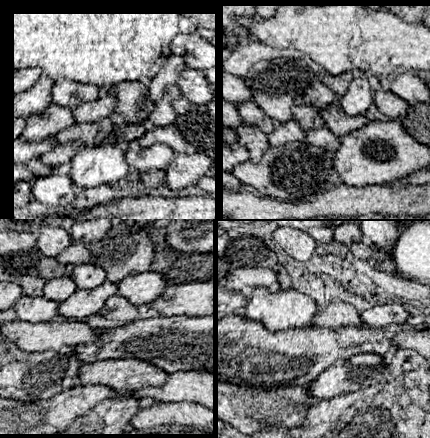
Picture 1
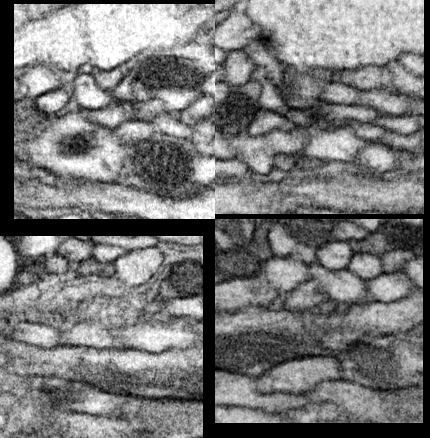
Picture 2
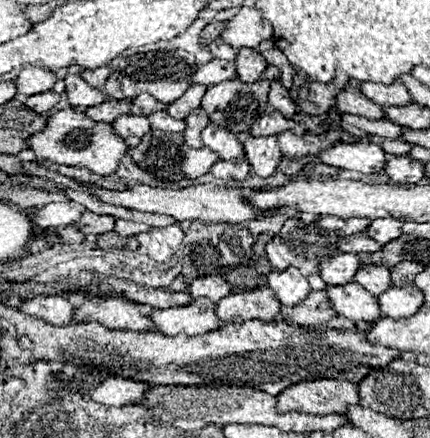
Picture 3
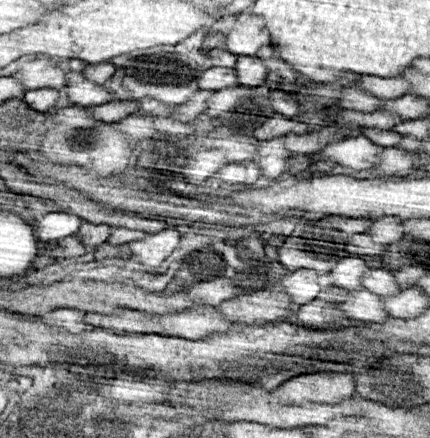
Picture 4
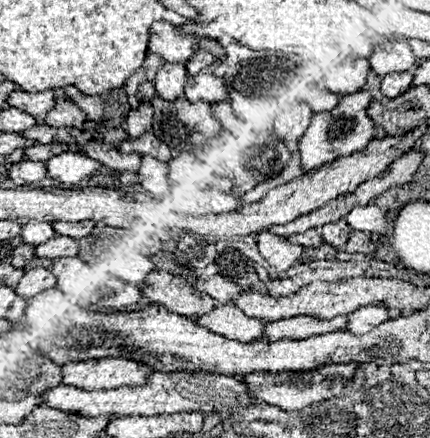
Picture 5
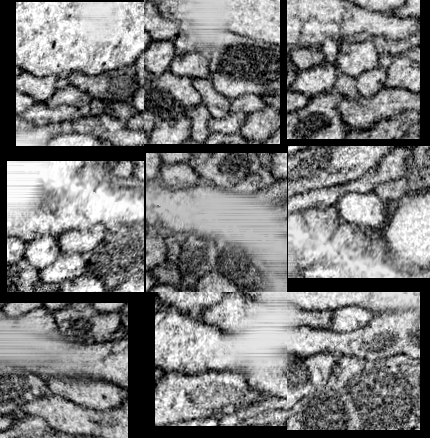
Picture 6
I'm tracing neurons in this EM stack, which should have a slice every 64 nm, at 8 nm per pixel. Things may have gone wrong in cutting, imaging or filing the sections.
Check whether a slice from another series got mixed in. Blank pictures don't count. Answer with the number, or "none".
none

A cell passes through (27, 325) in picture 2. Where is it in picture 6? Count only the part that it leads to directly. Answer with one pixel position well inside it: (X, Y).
(349, 319)

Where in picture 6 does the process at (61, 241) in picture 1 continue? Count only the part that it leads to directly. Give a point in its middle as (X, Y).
(43, 253)

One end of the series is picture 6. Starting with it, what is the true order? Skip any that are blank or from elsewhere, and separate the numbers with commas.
6, 5, 4, 3, 2, 1

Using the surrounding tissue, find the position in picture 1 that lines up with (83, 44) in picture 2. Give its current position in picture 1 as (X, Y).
(356, 47)

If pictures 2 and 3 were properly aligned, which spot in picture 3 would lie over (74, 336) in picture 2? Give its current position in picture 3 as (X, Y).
(84, 311)

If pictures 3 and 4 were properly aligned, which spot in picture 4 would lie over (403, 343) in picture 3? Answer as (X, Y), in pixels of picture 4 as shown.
(399, 337)

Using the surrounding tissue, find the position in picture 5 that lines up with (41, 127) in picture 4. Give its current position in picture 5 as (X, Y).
(388, 113)

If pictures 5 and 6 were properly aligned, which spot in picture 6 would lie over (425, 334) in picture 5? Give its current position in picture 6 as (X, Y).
(415, 332)

